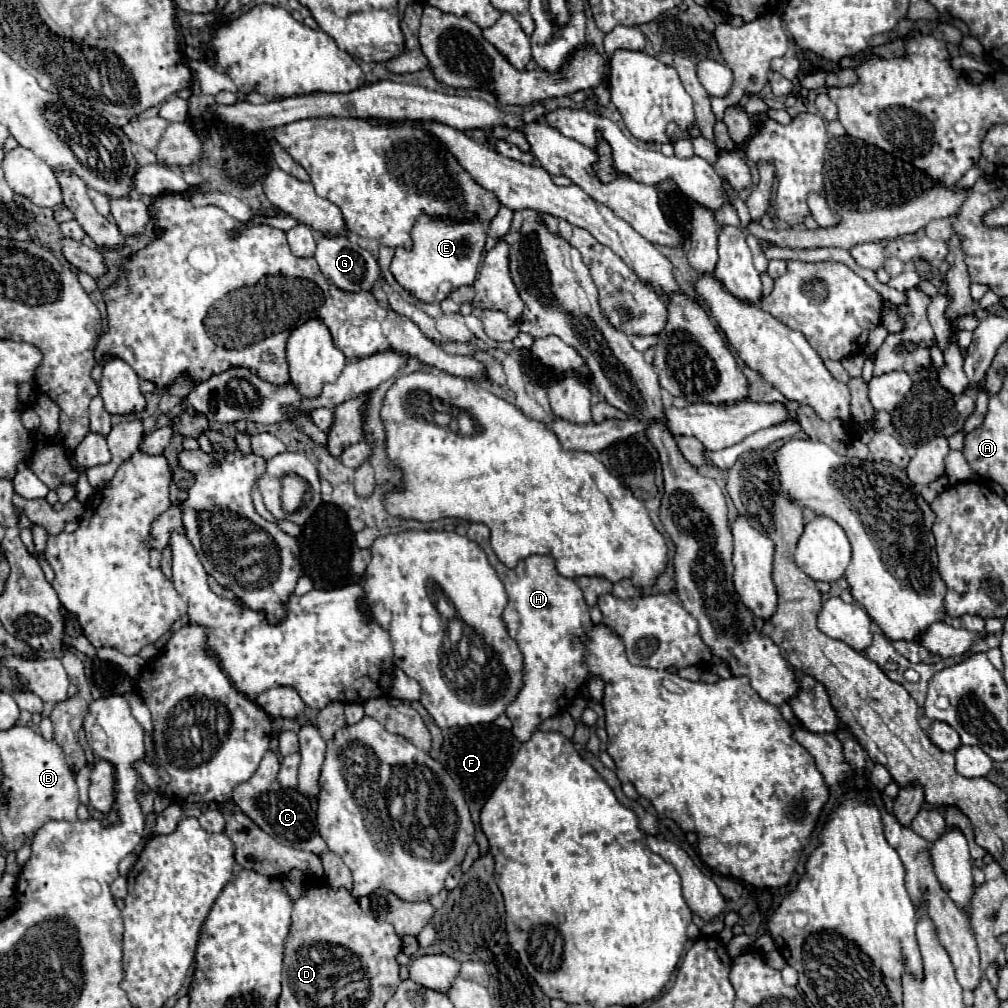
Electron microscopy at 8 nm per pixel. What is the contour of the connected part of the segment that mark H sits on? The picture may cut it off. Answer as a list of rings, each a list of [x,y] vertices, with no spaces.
[[[471,523],[467,537],[483,547],[509,595],[503,617],[509,635],[517,641],[525,657],[525,685],[517,699],[507,707],[507,717],[513,721],[513,735],[519,741],[527,741],[545,719],[567,709],[571,699],[589,681],[587,665],[581,663],[585,653],[585,633],[593,625],[589,619],[589,605],[577,583],[557,573],[551,557],[531,555],[519,561],[515,569],[509,569],[493,553],[489,545],[489,529],[485,525]]]

